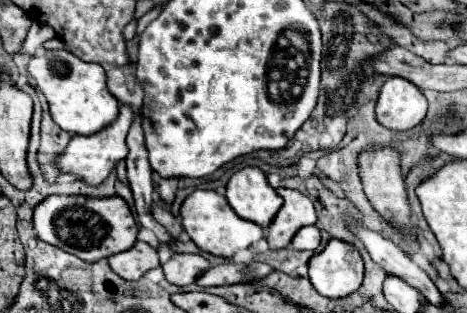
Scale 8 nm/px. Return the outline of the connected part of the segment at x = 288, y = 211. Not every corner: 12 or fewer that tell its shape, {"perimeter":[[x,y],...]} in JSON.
{"perimeter":[[296,189],[266,229],[272,251],[288,247],[298,229],[316,223],[314,205]]}

